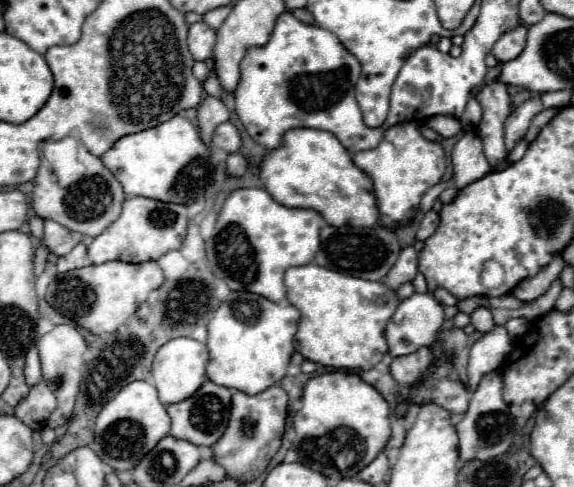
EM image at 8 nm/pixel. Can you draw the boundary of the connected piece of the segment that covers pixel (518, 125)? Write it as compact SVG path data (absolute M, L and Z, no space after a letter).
M538 96L528 98L524 104L514 108L514 112L508 116L504 132L506 132L506 150L512 150L514 144L526 134L532 118L542 110L542 102Z

